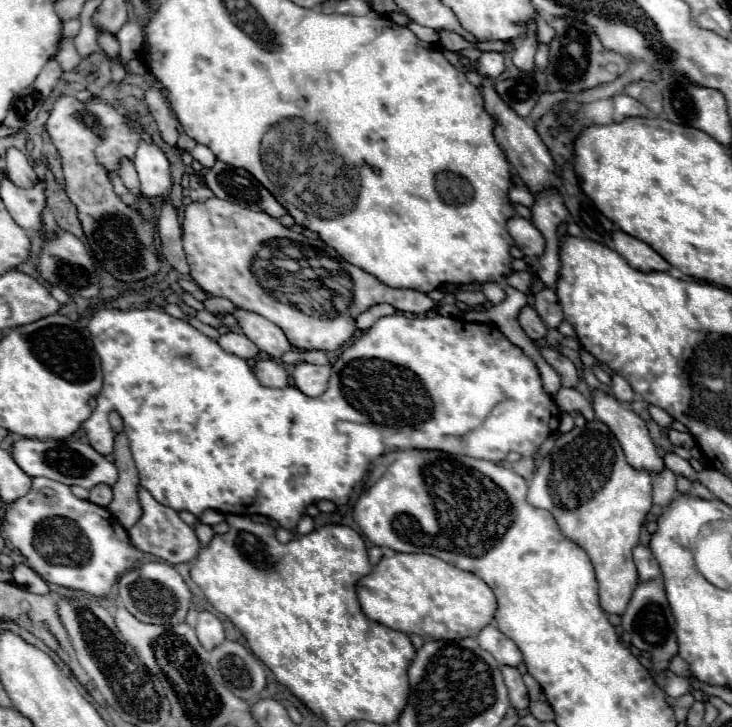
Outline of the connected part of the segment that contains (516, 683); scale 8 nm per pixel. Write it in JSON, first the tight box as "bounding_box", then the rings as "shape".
{"bounding_box":[502,666,528,710],"shape":[[[502,666],[502,674],[504,674],[504,682],[508,686],[510,692],[510,702],[516,710],[524,710],[528,708],[528,690],[524,686],[524,680],[520,676],[520,672],[516,668],[510,666]]]}

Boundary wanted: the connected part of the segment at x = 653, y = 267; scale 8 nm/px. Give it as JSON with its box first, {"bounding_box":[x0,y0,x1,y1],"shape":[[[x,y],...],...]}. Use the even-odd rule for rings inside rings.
{"bounding_box":[614,232,670,272],"shape":[[[614,232],[614,250],[628,260],[628,264],[640,272],[668,272],[670,264],[654,252],[646,242],[628,236],[626,232]]]}

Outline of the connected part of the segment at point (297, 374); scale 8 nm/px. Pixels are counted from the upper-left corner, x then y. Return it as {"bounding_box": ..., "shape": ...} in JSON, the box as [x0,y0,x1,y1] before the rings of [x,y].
{"bounding_box":[292,362,330,398],"shape":[[[306,362],[296,364],[296,368],[292,372],[296,388],[312,398],[320,396],[326,390],[328,376],[330,376],[330,366],[314,366],[314,364],[306,364]]]}

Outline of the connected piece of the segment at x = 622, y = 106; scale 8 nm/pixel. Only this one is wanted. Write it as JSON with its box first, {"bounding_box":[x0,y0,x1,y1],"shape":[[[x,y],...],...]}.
{"bounding_box":[612,94,650,122],"shape":[[[618,94],[612,98],[612,102],[614,102],[614,122],[622,122],[624,118],[630,116],[650,116],[650,110],[638,100],[630,98],[628,94]]]}

